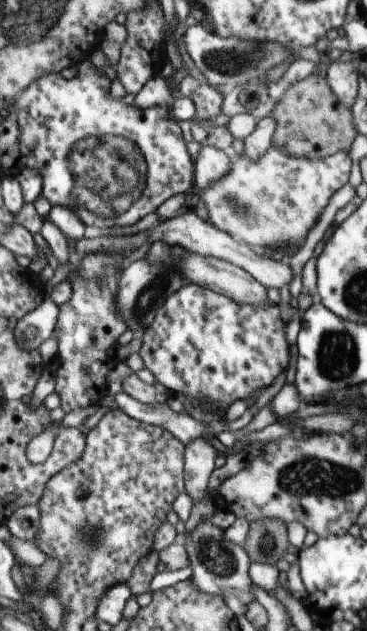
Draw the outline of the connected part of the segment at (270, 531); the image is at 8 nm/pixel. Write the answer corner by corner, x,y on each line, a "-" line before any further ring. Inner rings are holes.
263,518
249,522
248,532
242,548
251,562
275,565
278,559
281,559
288,550
291,550
287,535
285,535
283,521
275,518

